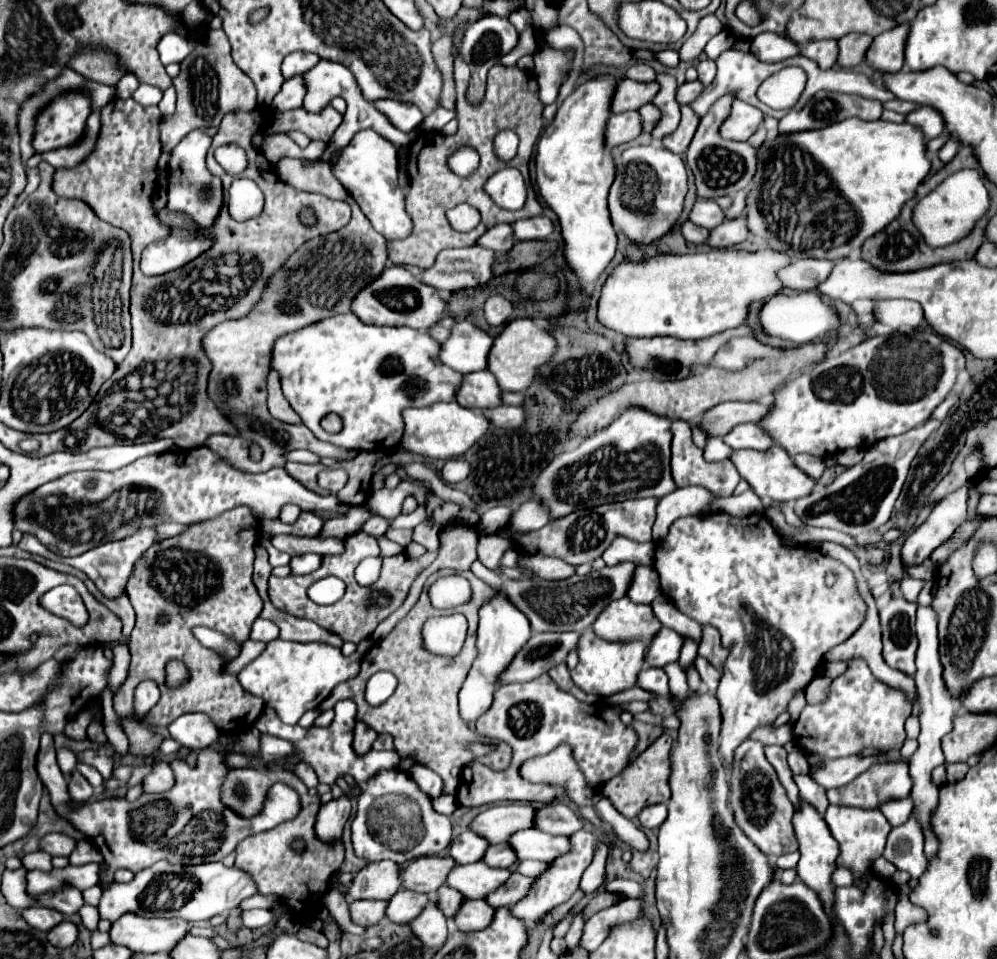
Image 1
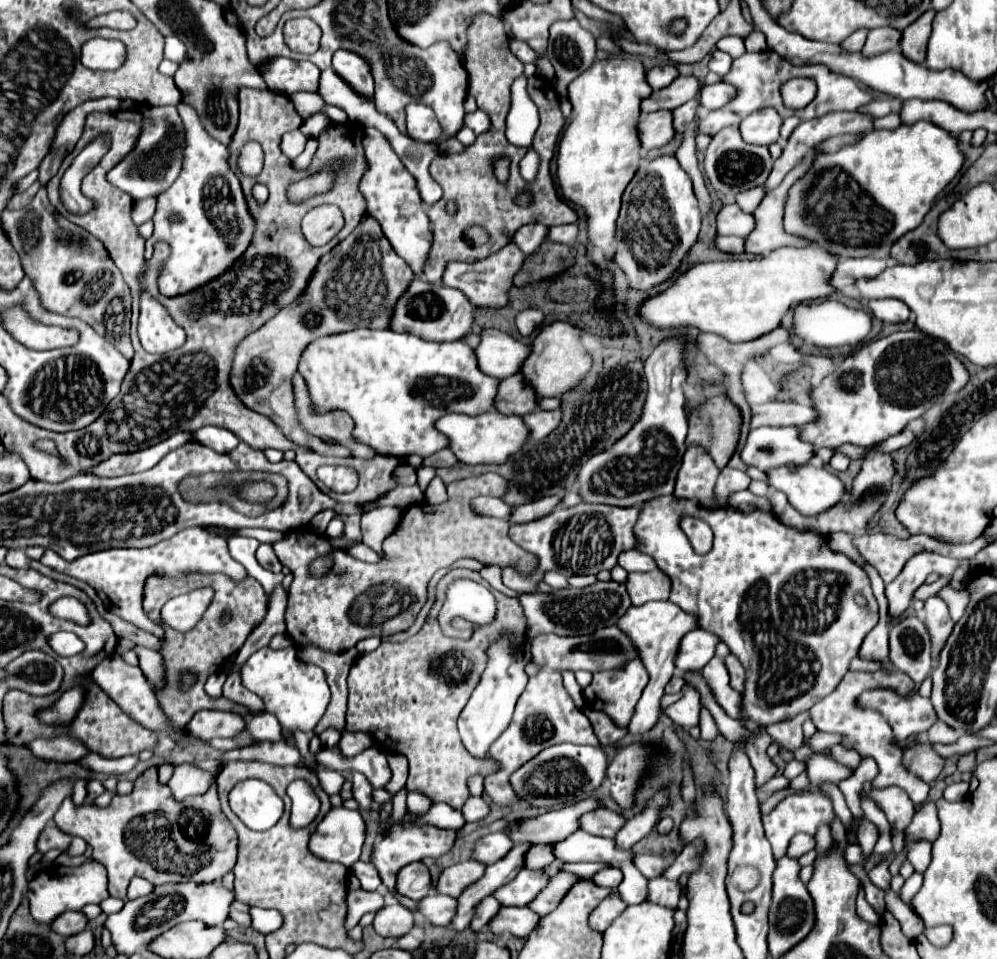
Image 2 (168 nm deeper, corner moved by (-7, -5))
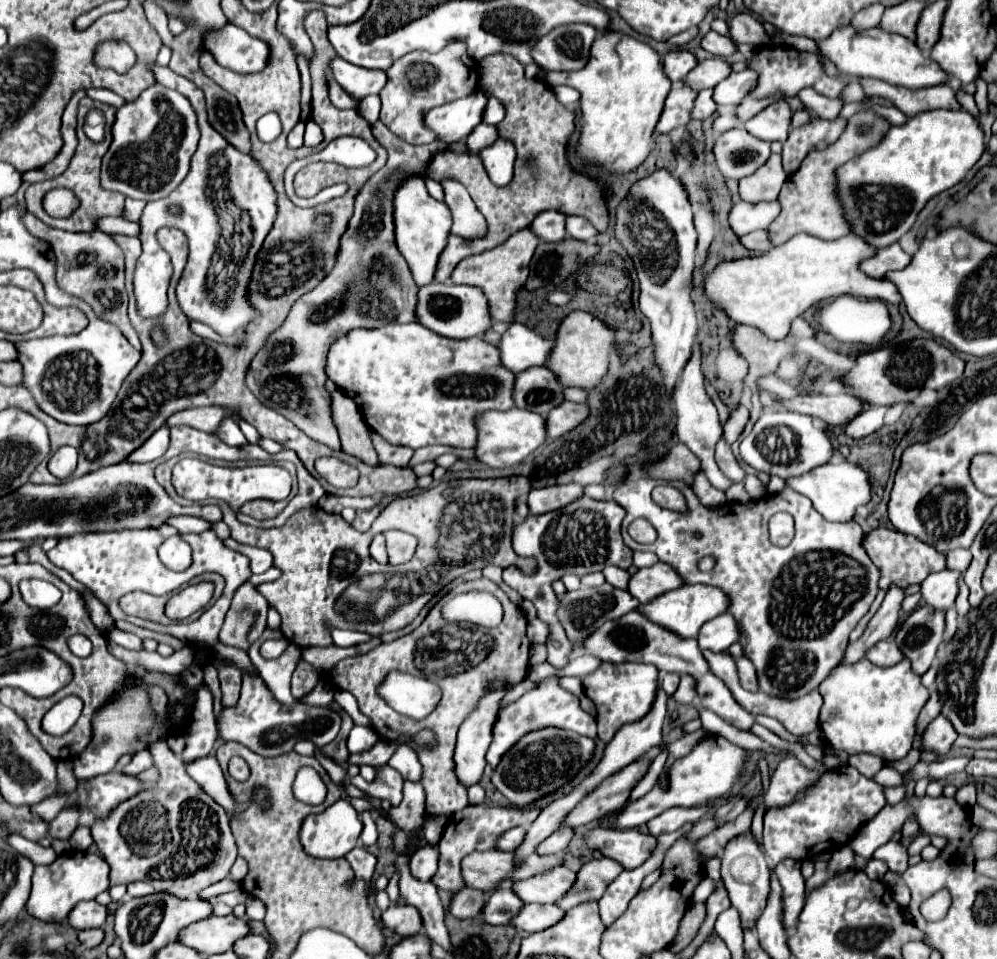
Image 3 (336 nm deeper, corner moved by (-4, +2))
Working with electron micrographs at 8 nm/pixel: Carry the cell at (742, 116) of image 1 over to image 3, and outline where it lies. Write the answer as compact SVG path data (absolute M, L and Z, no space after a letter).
M776 100L768 108L758 112L754 118L750 118L744 126L752 136L760 140L784 142L786 130L790 128L790 118L792 118L790 106L788 106L788 116L786 116L786 100Z

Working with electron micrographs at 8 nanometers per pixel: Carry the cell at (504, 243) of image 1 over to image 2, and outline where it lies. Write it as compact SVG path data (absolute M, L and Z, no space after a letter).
M541 223L523 225L515 233L513 243L517 243L525 255L531 255L531 253L535 253L547 241L547 231L549 231L549 227L541 225Z

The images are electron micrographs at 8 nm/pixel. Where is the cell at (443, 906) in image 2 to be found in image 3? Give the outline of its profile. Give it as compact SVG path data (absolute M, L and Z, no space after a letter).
M462 888L458 890L448 904L448 912L456 918L472 918L480 914L480 908L484 906L484 892Z

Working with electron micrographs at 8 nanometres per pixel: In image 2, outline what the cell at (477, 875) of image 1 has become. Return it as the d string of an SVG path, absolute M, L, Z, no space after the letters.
M523 869L515 881L503 885L499 891L495 891L495 899L501 903L501 905L513 905L513 907L527 907L545 887L547 883L551 881L551 877L539 869L539 871L533 871L533 869Z

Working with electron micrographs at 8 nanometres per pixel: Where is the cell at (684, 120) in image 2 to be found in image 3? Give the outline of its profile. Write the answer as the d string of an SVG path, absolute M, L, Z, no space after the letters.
M702 90L698 92L696 100L694 100L694 108L692 108L692 118L696 120L706 120L708 116L712 116L716 110L716 104L712 100L712 90Z

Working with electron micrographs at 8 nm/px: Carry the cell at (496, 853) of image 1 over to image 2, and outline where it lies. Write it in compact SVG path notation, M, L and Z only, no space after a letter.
M533 845L525 855L525 867L543 869L555 861L553 845Z

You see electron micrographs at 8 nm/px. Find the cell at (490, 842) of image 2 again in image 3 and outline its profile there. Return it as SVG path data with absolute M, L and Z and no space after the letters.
M516 826L506 830L498 840L496 840L496 848L504 850L504 852L512 852L512 848L516 848L516 844L520 844L520 840L524 840L524 828Z

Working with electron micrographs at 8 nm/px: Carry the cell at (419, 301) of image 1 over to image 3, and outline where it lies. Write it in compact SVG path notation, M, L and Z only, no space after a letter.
M430 282L426 286L420 286L416 320L440 336L460 338L460 340L480 336L490 328L490 312L488 312L488 302L484 292L476 286L458 286L446 282L444 284Z

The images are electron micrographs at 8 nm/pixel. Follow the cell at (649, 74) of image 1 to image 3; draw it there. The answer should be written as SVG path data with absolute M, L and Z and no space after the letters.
M672 50L666 56L662 56L662 70L672 82L682 80L686 72L690 72L694 66L696 66L696 58L684 50Z

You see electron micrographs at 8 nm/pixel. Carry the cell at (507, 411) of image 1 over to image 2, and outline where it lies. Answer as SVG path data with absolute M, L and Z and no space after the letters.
M535 411L531 415L525 415L523 421L531 429L531 439L543 441L555 427L559 427L561 411Z

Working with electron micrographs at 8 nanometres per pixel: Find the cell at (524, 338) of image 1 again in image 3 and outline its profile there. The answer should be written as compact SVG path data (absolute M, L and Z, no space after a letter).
M576 310L570 312L558 326L554 348L548 356L546 368L552 370L562 386L578 386L578 388L594 388L604 372L608 370L608 350L616 344L616 336L610 328L606 328L598 318L588 312Z

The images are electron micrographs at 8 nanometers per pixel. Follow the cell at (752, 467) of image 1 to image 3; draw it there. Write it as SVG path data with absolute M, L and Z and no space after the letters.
M840 462L840 464L822 464L818 468L812 468L804 476L794 476L786 480L786 486L800 492L802 496L812 500L812 506L816 512L820 512L826 520L832 522L846 522L854 516L854 510L860 504L866 504L870 500L870 484L868 484L868 474L850 464L850 462Z

